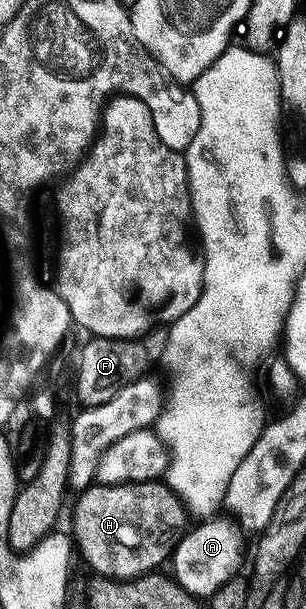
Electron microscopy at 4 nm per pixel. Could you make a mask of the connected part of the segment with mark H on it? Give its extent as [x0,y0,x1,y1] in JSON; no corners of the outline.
[70,482,185,579]

